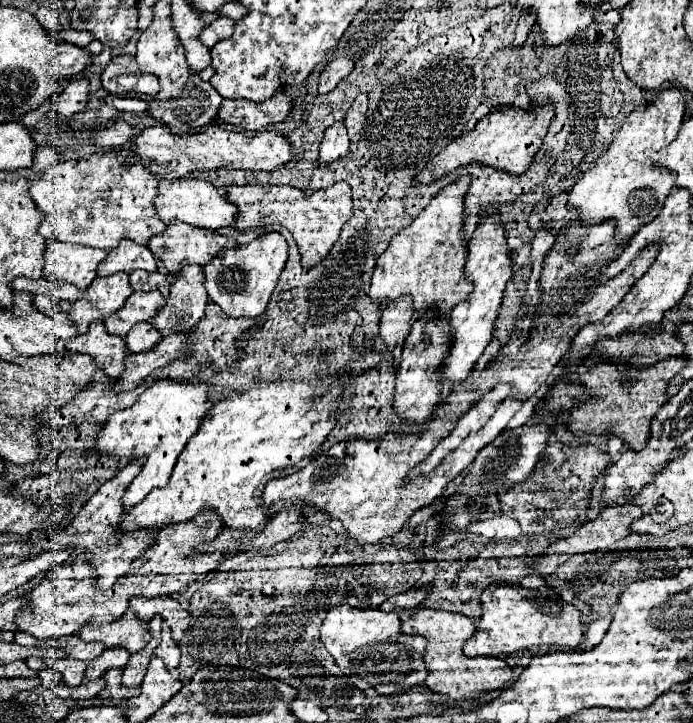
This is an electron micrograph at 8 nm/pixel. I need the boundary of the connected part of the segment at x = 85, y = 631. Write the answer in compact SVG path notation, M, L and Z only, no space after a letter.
M122 615L118 621L108 625L86 623L78 631L78 636L86 642L102 642L106 648L126 648L128 653L138 653L150 641L148 625L136 615Z

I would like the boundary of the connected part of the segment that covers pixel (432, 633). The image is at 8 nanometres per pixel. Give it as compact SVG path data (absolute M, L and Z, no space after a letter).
M420 609L402 621L402 631L408 635L422 635L428 641L424 663L428 667L426 687L434 693L446 695L450 699L472 699L482 693L492 693L502 689L510 679L514 669L504 659L479 656L470 659L464 655L462 647L470 635L474 635L474 621L470 617L448 613L448 611L432 611Z

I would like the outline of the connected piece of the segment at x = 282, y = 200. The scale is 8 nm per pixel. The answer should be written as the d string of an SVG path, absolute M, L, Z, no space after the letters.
M338 181L336 185L332 185L328 189L314 191L314 193L304 193L304 191L300 191L296 187L288 187L288 185L230 187L228 201L238 207L238 217L236 217L238 229L266 227L270 223L284 225L294 235L300 255L302 255L302 265L306 269L314 267L330 253L330 247L334 247L334 243L340 237L342 225L352 215L352 191L346 181Z

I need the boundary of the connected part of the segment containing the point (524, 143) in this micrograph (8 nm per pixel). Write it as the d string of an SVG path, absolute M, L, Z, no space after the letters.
M546 103L546 107L536 107L530 111L518 109L518 107L508 107L506 111L494 111L488 113L482 121L478 121L476 129L472 129L470 133L462 135L462 139L448 143L418 175L418 179L414 179L414 185L430 185L434 181L438 181L440 177L452 173L458 167L466 167L466 165L486 165L492 169L500 169L506 171L510 175L522 175L534 155L538 153L540 145L542 145L542 137L548 131L550 119L554 115L554 109Z

